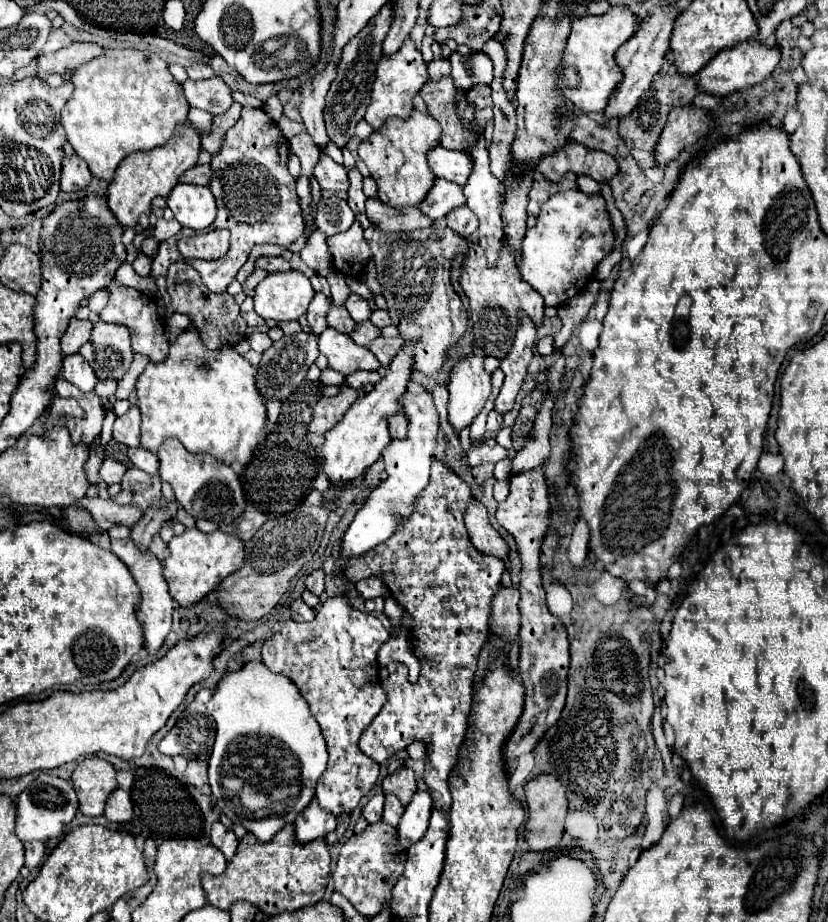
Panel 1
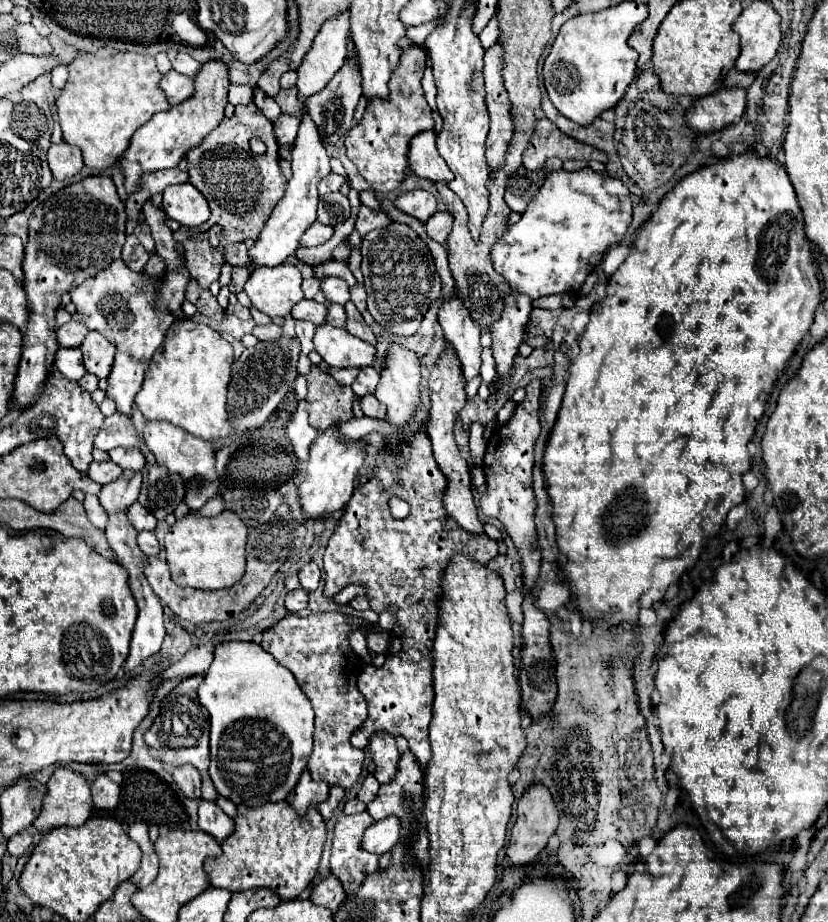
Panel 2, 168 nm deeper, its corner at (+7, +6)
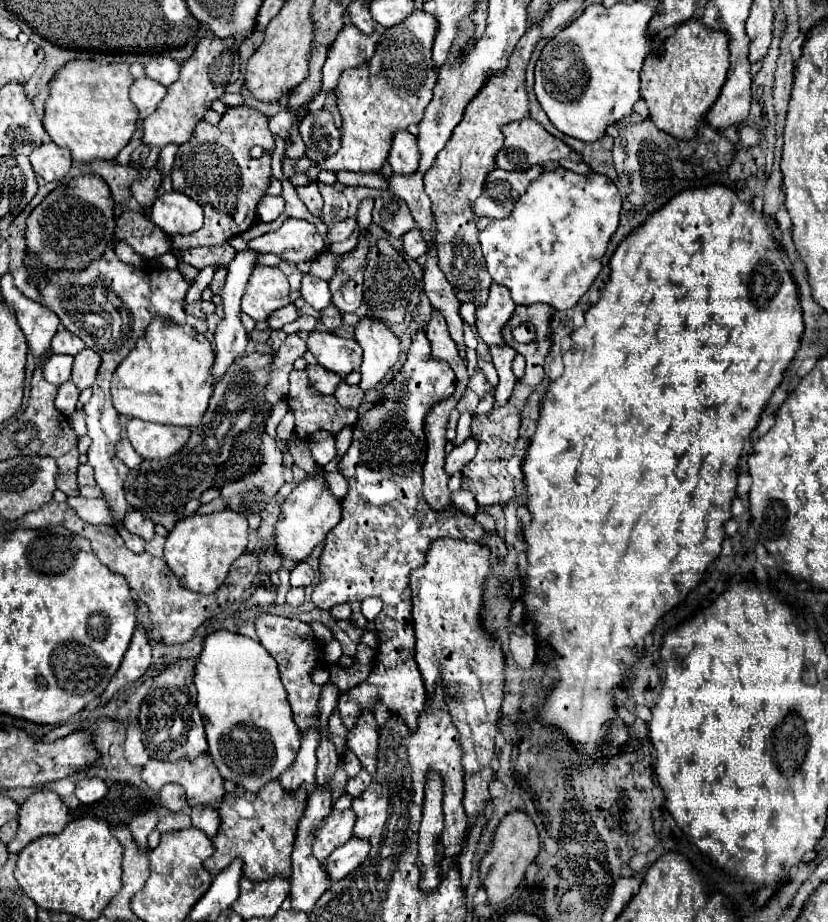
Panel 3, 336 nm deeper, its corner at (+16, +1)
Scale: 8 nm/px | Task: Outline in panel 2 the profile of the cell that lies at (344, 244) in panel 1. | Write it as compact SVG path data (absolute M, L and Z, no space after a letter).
M313 223L301 237L299 245L301 247L313 247L313 245L323 245L325 241L329 241L333 235L333 227L329 225L323 225L323 223Z

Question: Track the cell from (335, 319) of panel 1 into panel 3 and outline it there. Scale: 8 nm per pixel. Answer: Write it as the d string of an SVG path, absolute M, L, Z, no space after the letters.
M288 304L288 306L284 306L284 308L276 310L276 312L272 312L272 314L268 316L268 324L270 324L272 330L280 330L284 324L294 322L296 318L298 318L296 306L294 306L294 304Z

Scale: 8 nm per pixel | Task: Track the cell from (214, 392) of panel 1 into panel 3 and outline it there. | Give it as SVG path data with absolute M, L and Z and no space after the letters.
M164 318L150 322L146 334L136 342L136 348L118 364L112 376L112 404L114 408L128 418L140 418L146 422L158 424L176 424L176 426L198 426L202 414L208 408L212 396L214 380L210 368L214 362L214 350L204 334L198 334L192 326L168 324Z

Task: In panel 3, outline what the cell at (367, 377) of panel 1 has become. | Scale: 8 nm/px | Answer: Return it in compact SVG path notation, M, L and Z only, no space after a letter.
M308 364L306 366L306 372L308 372L308 380L312 382L312 388L316 388L316 392L328 396L336 390L338 382L342 380L340 374L334 374L334 372L328 372L326 368L318 366L318 364Z

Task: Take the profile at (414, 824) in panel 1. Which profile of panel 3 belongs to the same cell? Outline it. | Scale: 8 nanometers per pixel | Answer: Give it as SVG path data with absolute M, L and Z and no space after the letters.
M352 838L348 840L344 846L336 848L328 862L324 862L324 870L328 874L330 880L340 880L344 878L348 872L352 872L366 856L368 856L368 848L370 844L366 840L360 838Z

